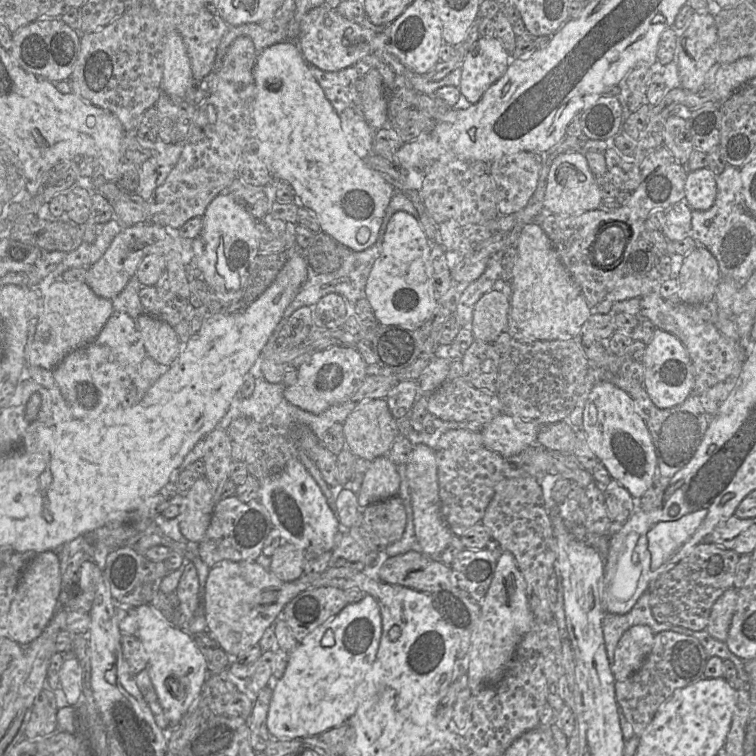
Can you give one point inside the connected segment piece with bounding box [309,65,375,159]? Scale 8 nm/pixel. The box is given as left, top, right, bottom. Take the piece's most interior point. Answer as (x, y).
(340, 87)

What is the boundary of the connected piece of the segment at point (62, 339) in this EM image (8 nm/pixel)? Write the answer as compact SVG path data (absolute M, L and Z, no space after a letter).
M61 279L42 280L41 285L34 289L38 289L43 306L40 315L32 317L28 326L28 339L25 348L27 368L37 366L53 370L71 351L93 341L114 313L112 300L97 296L85 283L67 283Z

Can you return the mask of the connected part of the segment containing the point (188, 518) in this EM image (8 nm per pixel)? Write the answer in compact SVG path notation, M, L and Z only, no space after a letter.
M205 477L197 479L185 493L181 512L177 517L185 538L198 544L204 537L214 509L213 496Z

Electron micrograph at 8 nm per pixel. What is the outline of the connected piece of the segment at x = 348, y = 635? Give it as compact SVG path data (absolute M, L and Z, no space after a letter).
M369 594L358 603L348 603L333 618L312 631L289 653L286 671L273 688L267 714L270 737L301 739L307 736L319 736L329 729L348 724L364 698L365 676L376 658L381 636L380 606Z

